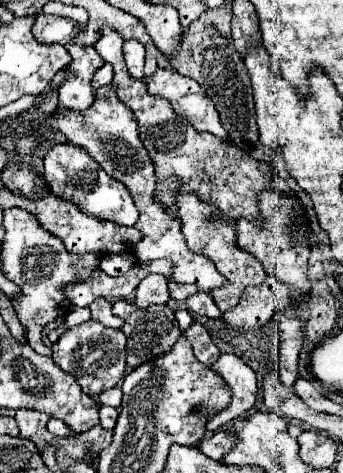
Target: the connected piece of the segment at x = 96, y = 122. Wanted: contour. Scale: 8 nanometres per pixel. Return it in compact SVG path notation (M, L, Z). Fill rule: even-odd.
M112 85L100 87L96 91L94 105L88 107L86 111L82 113L56 111L56 115L46 117L44 121L60 129L70 143L82 145L110 177L122 181L130 189L130 195L140 211L140 219L134 227L140 229L142 241L132 247L132 253L136 255L138 261L170 259L174 263L172 281L182 285L196 285L200 291L212 291L226 284L226 278L216 271L212 259L208 259L202 253L192 253L188 249L186 237L182 233L182 223L178 221L178 217L174 219L174 215L170 215L166 207L162 207L162 203L158 203L160 201L158 197L154 197L156 183L158 183L154 163L138 137L138 125L136 125L134 113L116 101Z

